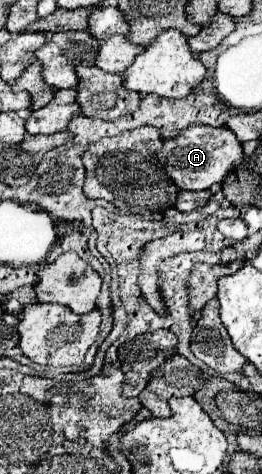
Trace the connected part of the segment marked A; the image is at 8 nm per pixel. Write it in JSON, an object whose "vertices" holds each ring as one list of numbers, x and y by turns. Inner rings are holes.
{"vertices":[[192,124,180,130,176,138,164,140,156,158,180,190,208,190,212,184,224,180,226,174,242,162,242,156,242,142,228,128]]}

